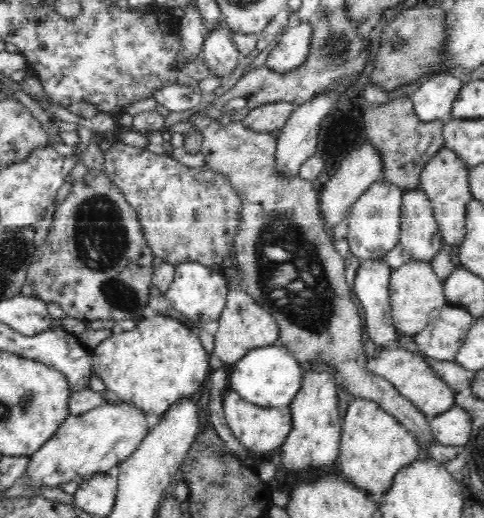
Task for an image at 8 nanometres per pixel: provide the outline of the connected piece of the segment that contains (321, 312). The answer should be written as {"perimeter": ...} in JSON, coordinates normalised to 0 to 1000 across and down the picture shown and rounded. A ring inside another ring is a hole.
{"perimeter":[[[403,218],[384,232],[403,239],[407,253],[419,261],[413,293],[421,301],[424,324],[432,324],[444,336],[467,340],[490,378],[500,386],[496,431],[481,461],[483,498],[494,519],[494,558],[514,568],[539,587],[539,593],[548,593],[548,598],[570,612],[579,633],[572,664],[603,678],[626,712],[655,693],[684,701],[692,707],[692,736],[700,749],[717,753],[717,759],[729,763],[733,770],[771,772],[857,840],[872,861],[903,857],[886,807],[837,764],[822,759],[798,730],[777,724],[773,716],[762,716],[754,708],[760,691],[748,668],[756,649],[738,593],[725,579],[725,560],[715,548],[711,500],[688,477],[688,448],[663,409],[663,359],[655,359],[655,351],[618,342],[583,344],[566,332],[570,259],[527,253],[488,232],[457,237],[436,222]]]}

